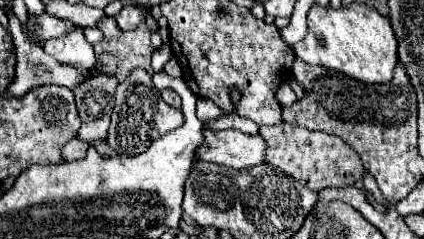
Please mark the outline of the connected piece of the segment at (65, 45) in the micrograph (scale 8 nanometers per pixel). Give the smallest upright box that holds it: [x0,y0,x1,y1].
[41,28,97,76]

